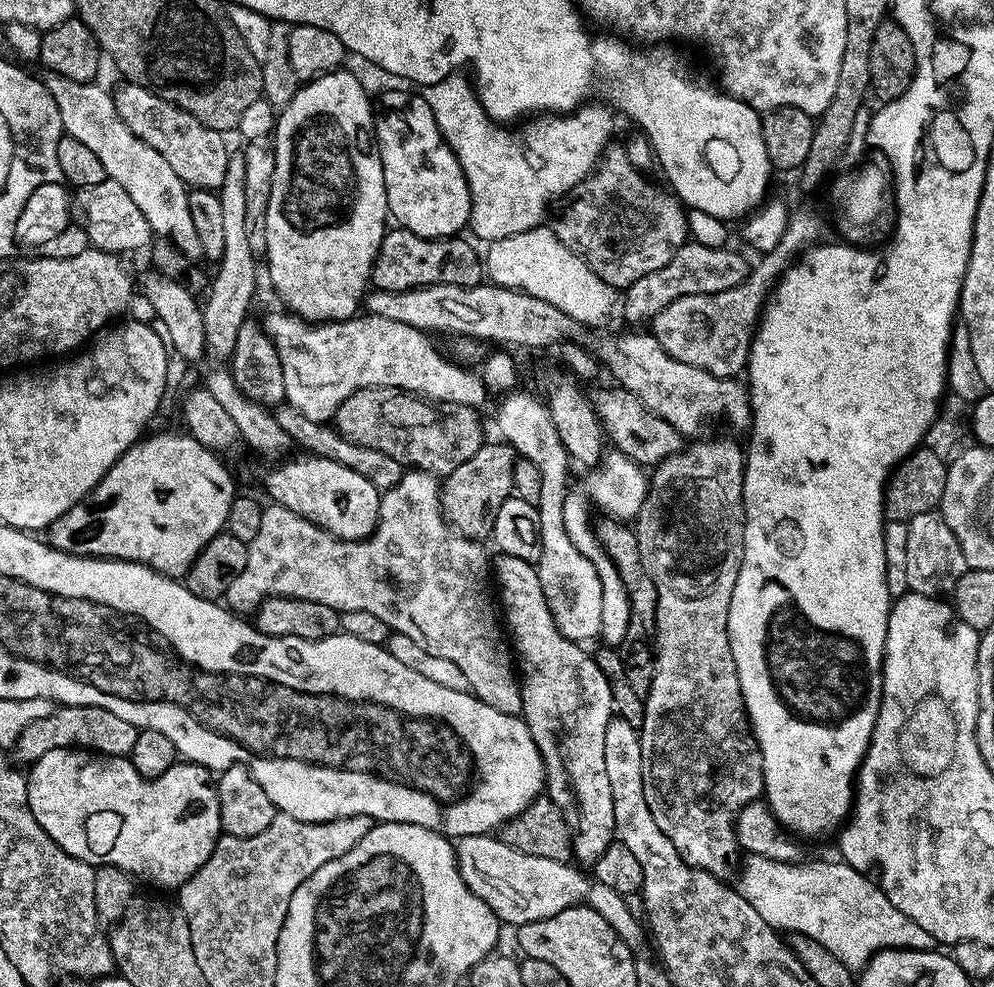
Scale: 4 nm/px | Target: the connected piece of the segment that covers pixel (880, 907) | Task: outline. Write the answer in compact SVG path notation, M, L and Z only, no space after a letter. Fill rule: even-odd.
M745 855L744 869L740 872L738 891L750 906L754 906L760 915L772 928L784 934L805 936L830 950L834 958L838 958L844 965L853 970L864 969L869 960L878 952L888 948L903 948L909 952L930 952L937 947L937 942L914 918L906 918L890 898L880 888L875 879L869 878L865 873L854 870L848 864L837 862L831 864L828 860L816 860L813 864L797 862L774 862L774 858Z

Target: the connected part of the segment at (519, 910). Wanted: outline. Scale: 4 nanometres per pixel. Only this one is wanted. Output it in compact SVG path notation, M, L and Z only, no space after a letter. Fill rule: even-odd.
M495 835L461 836L455 841L456 861L462 874L462 882L470 886L490 910L505 925L519 926L550 918L554 914L562 914L562 910L587 905L598 910L606 922L633 950L644 944L646 928L642 920L630 914L624 896L618 890L610 890L610 886L602 886L590 879L584 872L572 868L571 863L554 862L554 858L534 858L534 854L522 854L522 850L514 850L506 841Z

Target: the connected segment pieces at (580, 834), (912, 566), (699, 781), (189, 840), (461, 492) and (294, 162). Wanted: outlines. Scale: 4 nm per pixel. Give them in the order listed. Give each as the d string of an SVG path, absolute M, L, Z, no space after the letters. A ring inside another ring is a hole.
M497 551L490 560L490 572L494 577L495 587L498 589L498 604L502 609L502 620L506 625L507 635L510 637L511 647L518 657L518 679L520 682L520 693L522 694L522 719L530 730L530 738L534 738L534 746L538 746L540 757L544 759L544 779L546 781L546 794L562 810L562 814L568 823L568 829L572 831L572 851L592 852L599 854L608 849L614 843L616 834L616 823L614 822L614 794L610 794L610 778L606 775L606 726L614 718L614 709L611 696L610 682L607 681L606 675L602 674L595 662L592 654L584 653L579 643L562 634L554 622L554 614L550 614L550 606L546 606L546 594L542 594L542 582L536 573L537 565L530 560L514 558L514 554L506 554Z
M939 511L918 514L918 518L907 521L908 537L906 538L906 582L909 592L923 596L943 597L951 594L958 578L968 571L966 554L954 536L954 530L946 524Z
M720 436L717 440L696 438L689 446L667 456L662 463L651 469L648 482L648 497L639 505L640 513L636 516L634 531L638 538L640 561L646 566L650 578L654 578L654 586L658 590L658 618L656 619L656 669L654 682L650 682L648 695L643 697L645 720L638 729L642 746L642 794L646 794L646 806L650 806L650 814L654 814L654 822L670 842L674 842L680 851L680 857L692 868L701 868L710 874L728 878L732 872L732 863L736 860L738 845L736 842L736 816L751 800L759 800L764 795L764 755L752 733L752 723L748 721L748 710L742 698L742 686L738 676L738 666L734 662L731 650L728 619L730 618L730 598L734 598L734 582L738 582L738 574L742 570L744 557L744 466L746 452L736 440L727 440Z
M59 748L58 750L50 750L46 754L42 754L42 758L31 761L30 767L27 769L26 779L28 781L28 805L34 814L34 818L42 826L42 830L46 830L46 834L50 834L50 838L62 850L66 850L66 854L70 854L74 858L78 858L82 862L93 866L109 864L118 870L127 872L129 876L137 881L145 880L148 884L153 884L156 888L172 888L179 889L197 870L206 862L206 858L210 858L210 854L214 850L217 840L222 835L220 826L220 815L218 814L218 794L216 793L216 785L214 776L209 769L203 768L200 764L191 762L177 762L170 766L168 770L160 777L148 779L143 777L132 765L131 759L123 756L102 756L95 752L81 750L78 748ZM166 826L170 826L172 830L176 830L174 836L166 838L166 834L156 834L160 830L166 830Z
M486 442L474 454L474 458L466 458L458 470L443 477L440 485L440 505L445 518L456 531L471 540L487 541L492 535L492 527L496 521L496 511L513 495L512 471L518 459L517 453L506 442L492 444Z
M345 70L322 72L319 76L313 76L311 80L301 83L300 88L294 94L294 98L292 98L288 104L283 105L275 117L274 139L276 138L276 144L274 143L274 147L272 148L272 153L274 154L274 182L270 186L270 206L266 206L266 261L268 260L268 276L272 279L272 284L276 287L277 294L284 299L283 307L287 309L287 311L298 316L303 316L305 320L313 322L339 322L347 320L361 311L362 301L365 299L366 293L370 288L372 267L376 261L376 255L378 254L380 243L386 231L386 225L384 225L384 223L389 223L390 220L388 203L386 202L386 182L384 181L384 171L382 170L382 162L380 161L380 149L374 131L374 116L372 120L372 100L368 97L368 92L364 89L363 82L360 81L354 73L344 71Z

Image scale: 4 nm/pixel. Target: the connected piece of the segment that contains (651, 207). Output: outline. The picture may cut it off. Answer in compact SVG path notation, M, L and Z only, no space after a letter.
M609 146L604 149L604 154L592 173L575 188L574 195L561 210L560 217L556 221L552 220L550 225L554 234L574 254L580 256L598 278L604 279L614 290L627 290L634 282L638 282L638 278L642 278L642 274L662 270L662 266L666 266L666 262L670 262L670 258L678 254L683 244L689 243L689 213L675 192L664 188L647 180L632 165L631 158L622 149Z

